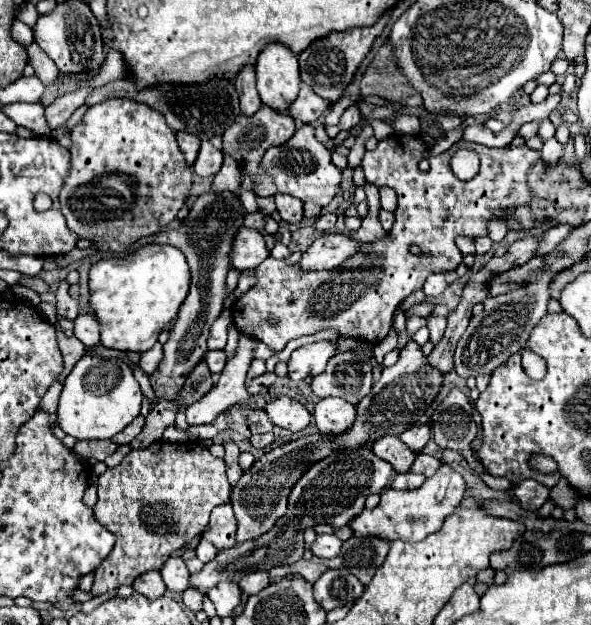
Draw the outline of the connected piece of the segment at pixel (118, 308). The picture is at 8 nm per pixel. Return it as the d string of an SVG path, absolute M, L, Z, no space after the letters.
M147 244L125 258L117 256L101 258L89 270L89 288L91 288L89 306L101 326L101 346L123 352L147 352L149 348L153 348L159 332L169 330L173 326L179 306L183 304L189 292L189 282L191 278L187 272L187 260L183 260L183 252L179 252L179 248L175 246Z

